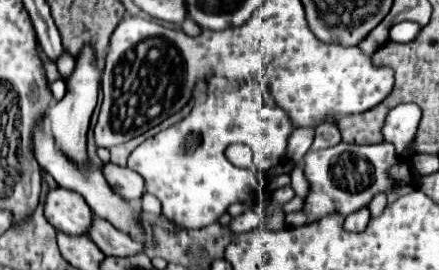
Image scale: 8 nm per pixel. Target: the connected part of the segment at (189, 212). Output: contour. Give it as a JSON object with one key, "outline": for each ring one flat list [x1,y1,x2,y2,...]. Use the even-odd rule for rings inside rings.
{"outline":[[219,76,209,78,207,84,207,98,203,104,197,104,191,114,187,118,183,118,181,122,177,122,175,126,161,130,157,136,147,138,141,146,137,146,127,160,127,166,131,170,135,170,137,174,141,174,145,178,145,190,149,194,153,194,155,198,159,198,161,202,161,212,163,216,167,216,169,220,181,224,183,228,203,228,213,224,221,214,225,214,229,204,235,202,245,202,245,204,257,204,257,200,261,198,261,180,257,176,257,172,249,170,249,168,239,168,233,166,227,158,225,158,225,150,229,144,247,144,253,150,253,162,259,170,269,170,273,166,277,166,283,160,285,154,285,142,289,138,289,134,293,132,293,124,289,122,287,114,277,108,277,104,273,102,269,88,265,82,233,82,233,80,225,80],[195,132,201,140,197,144,193,144,189,150,185,150,187,144,187,136]]}

